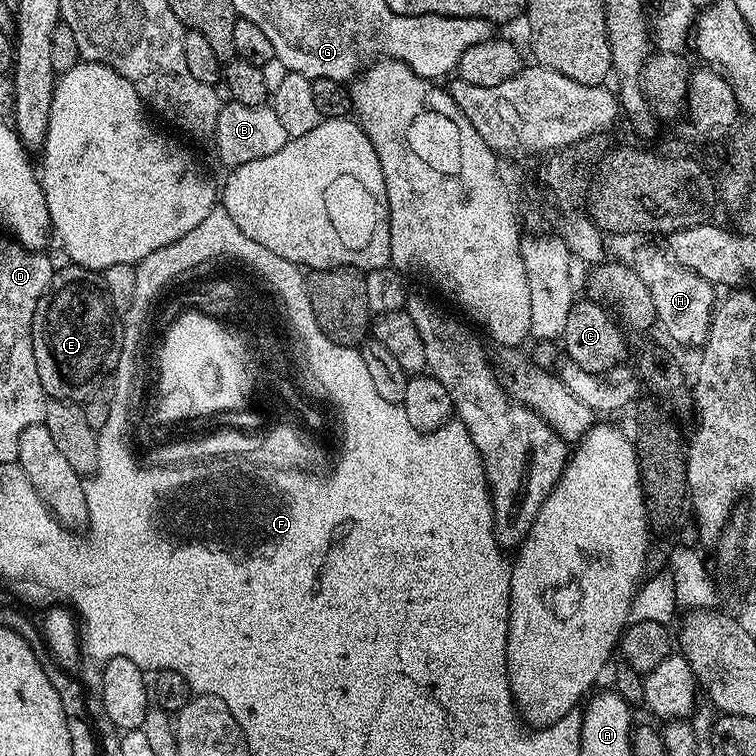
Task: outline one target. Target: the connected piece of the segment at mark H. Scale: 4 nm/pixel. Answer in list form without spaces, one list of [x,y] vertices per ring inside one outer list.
[[[644,248],[634,261],[637,274],[642,282],[646,282],[650,298],[654,298],[659,327],[664,327],[669,338],[680,344],[703,345],[708,339],[708,323],[712,321],[712,310],[718,299],[717,289],[706,278],[694,274],[689,268],[681,268],[671,255],[661,252],[656,248]]]

